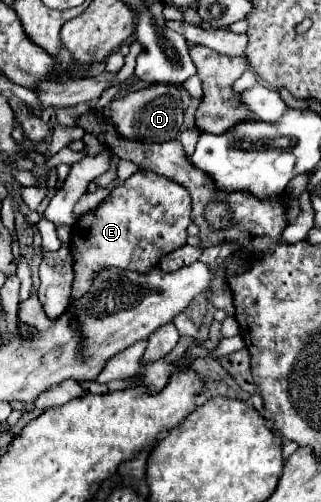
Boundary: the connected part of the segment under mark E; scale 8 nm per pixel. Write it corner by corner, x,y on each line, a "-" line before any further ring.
138,170
118,186
98,208
78,218
72,232
74,248
74,290
72,300
88,292
92,278
104,266
118,266
136,272
148,272
158,260
184,246
190,220
190,194
184,186
160,178
154,172

